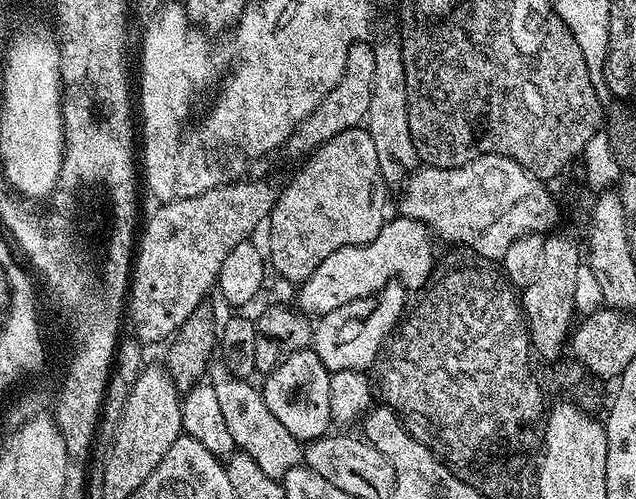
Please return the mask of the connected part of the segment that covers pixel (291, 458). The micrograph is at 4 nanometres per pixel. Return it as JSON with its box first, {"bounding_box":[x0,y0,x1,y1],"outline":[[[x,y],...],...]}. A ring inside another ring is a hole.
{"bounding_box":[207,359,303,480],"outline":[[[220,359],[212,360],[207,370],[207,381],[215,389],[215,397],[218,398],[219,409],[230,430],[234,446],[245,453],[257,465],[263,473],[267,473],[273,479],[284,480],[285,474],[292,467],[302,466],[303,443],[296,439],[291,433],[287,433],[275,415],[267,408],[264,394],[252,382],[240,379],[237,375],[231,374],[224,362]]]}

